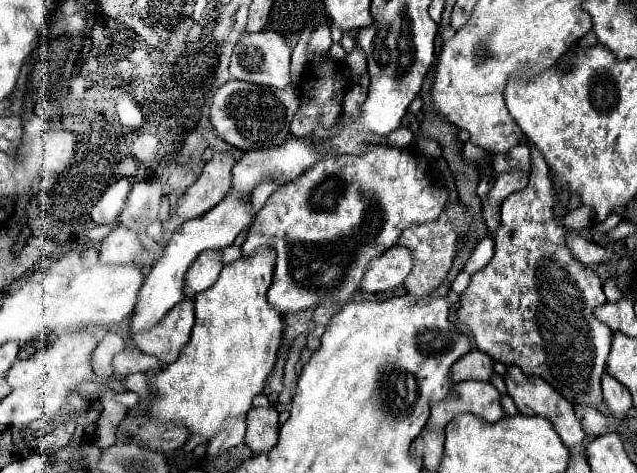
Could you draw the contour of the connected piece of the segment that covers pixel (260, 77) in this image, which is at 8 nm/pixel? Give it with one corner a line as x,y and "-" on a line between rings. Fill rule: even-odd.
259,31
259,33
243,33
241,41
233,49
229,69
235,79
283,89
291,81
289,63
291,63
291,49
287,45
287,41
275,31

